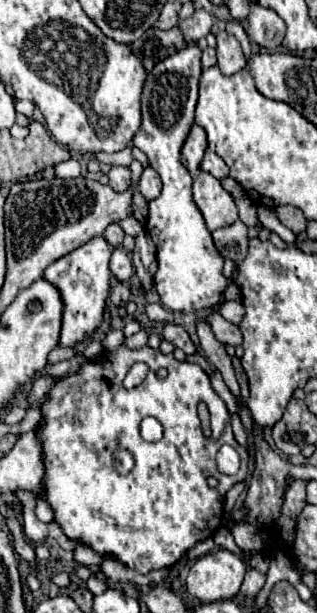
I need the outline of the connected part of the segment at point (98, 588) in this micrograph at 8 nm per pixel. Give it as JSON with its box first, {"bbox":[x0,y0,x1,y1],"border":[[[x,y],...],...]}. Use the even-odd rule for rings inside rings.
{"bbox":[86,576,110,596],"border":[[[90,576],[88,582],[86,582],[86,588],[88,588],[94,596],[98,596],[98,594],[106,592],[106,590],[110,588],[110,584],[108,584],[106,580],[100,580],[100,578],[96,578],[96,576]]]}

